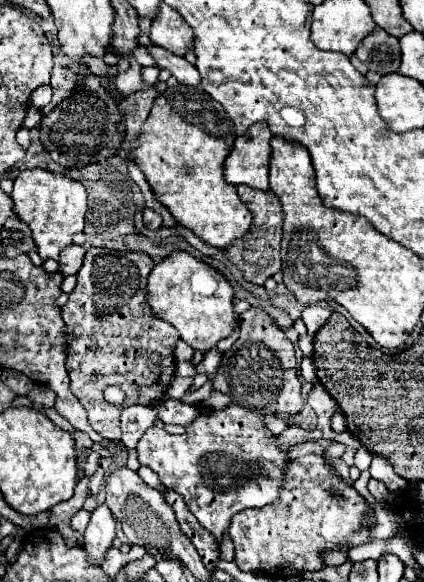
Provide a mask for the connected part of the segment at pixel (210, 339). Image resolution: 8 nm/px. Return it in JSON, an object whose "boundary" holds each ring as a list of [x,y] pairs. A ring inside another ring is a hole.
{"boundary":[[[171,252],[165,260],[155,264],[149,274],[147,290],[149,292],[145,294],[145,302],[153,314],[175,326],[179,338],[185,340],[193,350],[211,350],[235,328],[231,284],[215,268],[187,252]]]}

